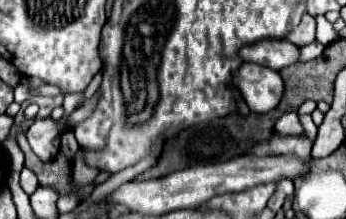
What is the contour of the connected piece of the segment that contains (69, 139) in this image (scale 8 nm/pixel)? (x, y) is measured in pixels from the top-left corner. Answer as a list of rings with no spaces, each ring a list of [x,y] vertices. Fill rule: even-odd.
[[[66,131],[66,133],[62,135],[60,151],[62,151],[62,153],[66,153],[66,155],[74,155],[78,149],[80,149],[80,145],[78,145],[78,141],[76,141],[74,133],[72,133],[72,131]]]

